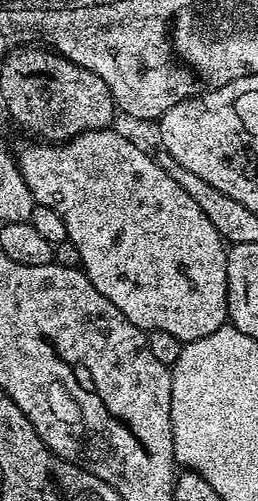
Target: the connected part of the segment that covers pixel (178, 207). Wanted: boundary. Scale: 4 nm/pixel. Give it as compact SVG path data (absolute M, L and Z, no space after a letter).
M117 128L109 129L86 129L82 133L76 133L73 137L61 143L34 143L38 145L26 145L19 153L16 153L18 169L22 172L24 183L30 188L35 202L44 207L52 207L60 219L64 219L66 236L76 245L80 251L82 260L81 268L89 281L94 284L96 291L108 299L108 303L116 303L116 307L133 325L143 331L159 329L168 331L168 335L176 335L176 339L183 343L204 339L204 335L212 335L212 331L222 328L227 324L226 315L226 288L228 287L228 271L226 270L227 246L221 235L217 233L216 227L208 221L208 216L201 211L199 204L192 199L176 183L172 176L166 174L158 165L153 156L146 154L134 141L129 141L122 133L117 133Z

